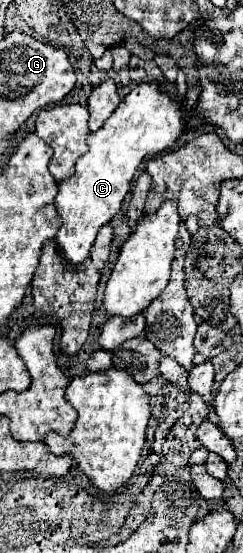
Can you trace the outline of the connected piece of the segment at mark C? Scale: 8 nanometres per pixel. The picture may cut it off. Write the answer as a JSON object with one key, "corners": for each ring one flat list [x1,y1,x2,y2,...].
{"corners":[[143,82,127,94,97,132,87,136,87,154,77,160,75,174,59,182,59,192,55,196,55,208,61,216,61,228,55,242,59,254,69,264,77,266,89,256,97,230,119,212,141,160,169,148,183,128,185,118,181,116,181,106,159,92,155,82]]}

